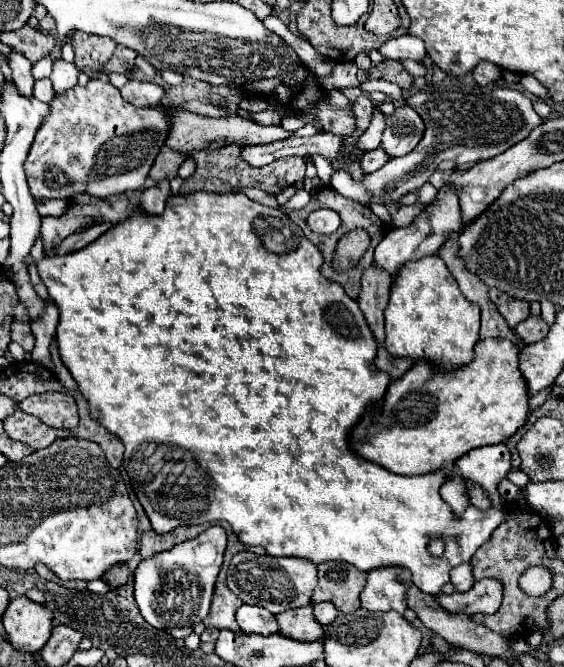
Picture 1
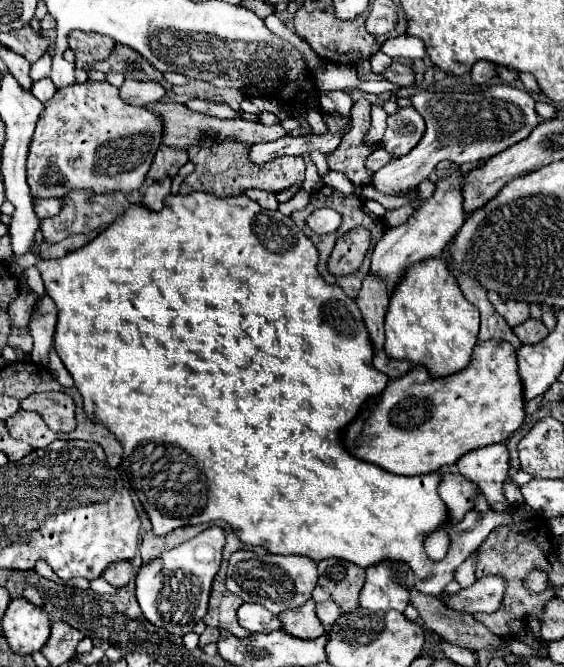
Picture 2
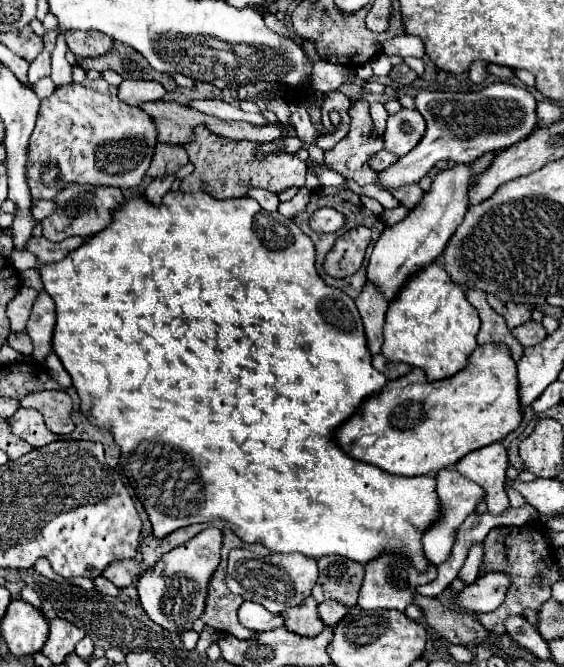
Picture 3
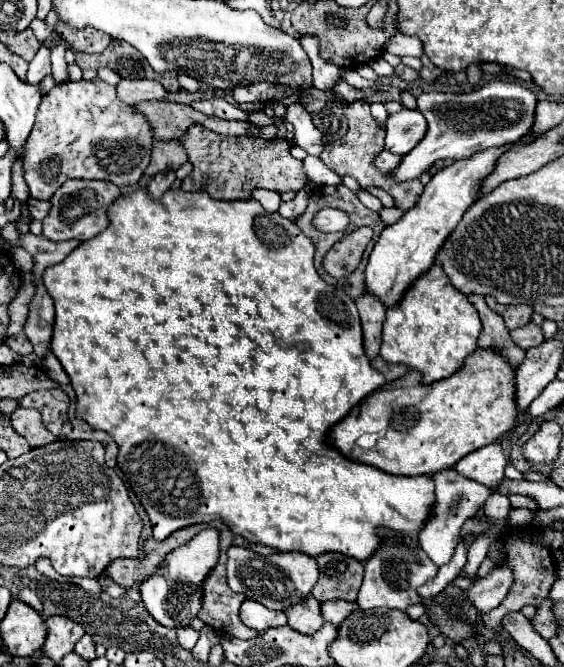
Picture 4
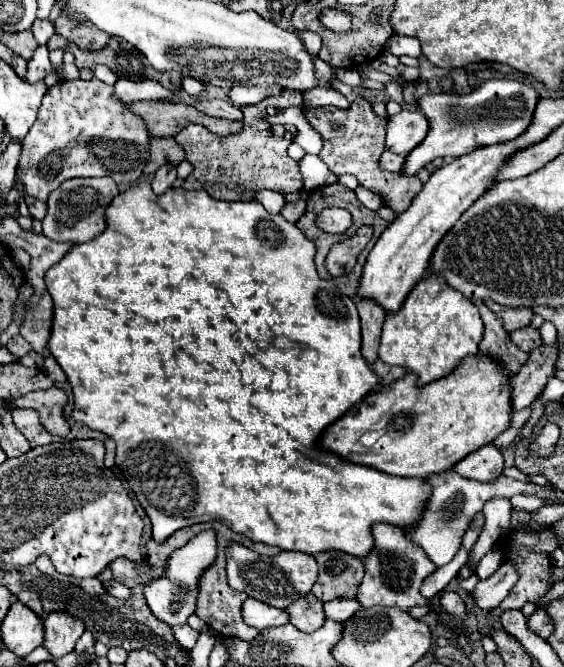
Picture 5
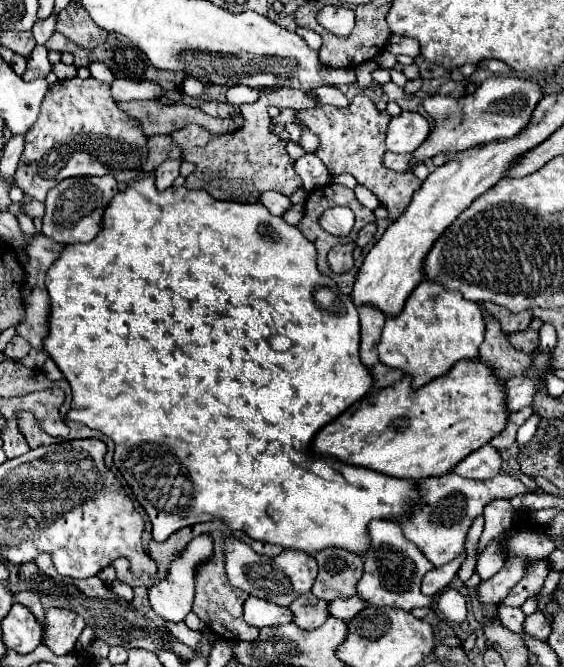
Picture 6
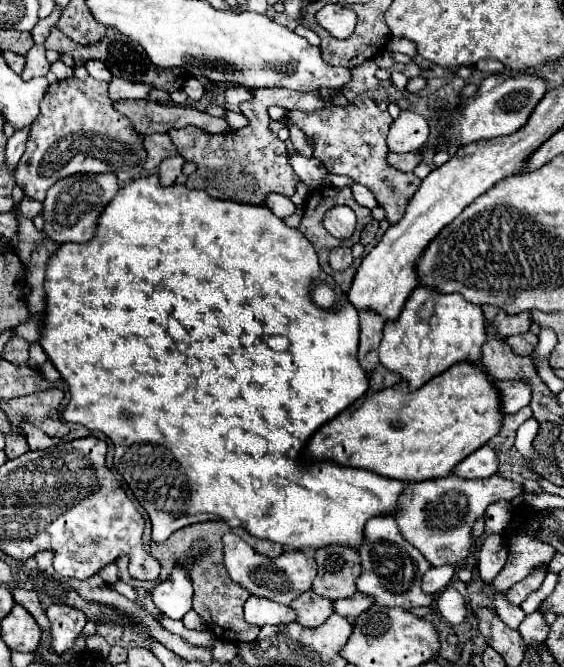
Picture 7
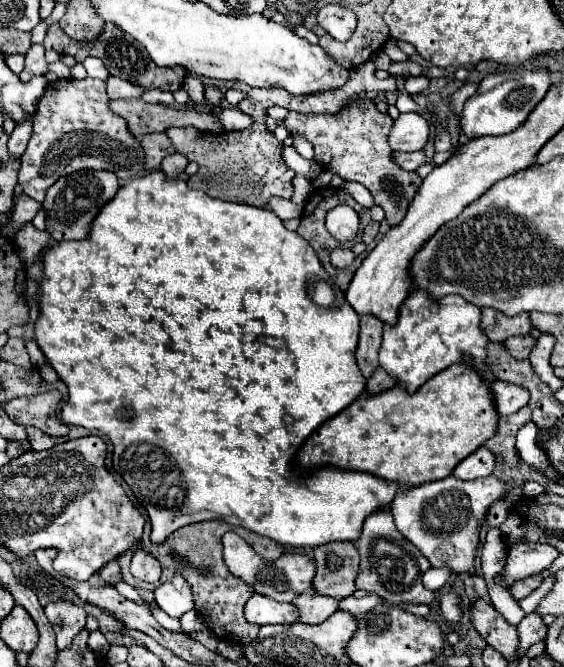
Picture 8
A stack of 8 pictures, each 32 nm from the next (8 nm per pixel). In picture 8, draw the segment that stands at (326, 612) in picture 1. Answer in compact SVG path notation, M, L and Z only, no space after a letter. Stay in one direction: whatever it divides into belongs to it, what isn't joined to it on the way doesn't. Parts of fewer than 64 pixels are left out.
M356 590L350 598L344 598L344 600L338 602L338 610L340 610L340 612L348 612L348 614L352 614L354 618L358 618L358 616L362 616L364 612L368 612L370 608L378 606L378 604L380 604L380 600L376 600L376 596L372 596L372 594L368 594L368 592Z

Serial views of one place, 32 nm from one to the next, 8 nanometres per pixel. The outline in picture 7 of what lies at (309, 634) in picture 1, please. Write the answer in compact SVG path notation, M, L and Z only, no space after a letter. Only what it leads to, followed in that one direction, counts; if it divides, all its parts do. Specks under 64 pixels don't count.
M304 592L290 604L290 608L296 610L296 622L300 626L316 628L332 614L332 604L332 600L316 596L314 592Z

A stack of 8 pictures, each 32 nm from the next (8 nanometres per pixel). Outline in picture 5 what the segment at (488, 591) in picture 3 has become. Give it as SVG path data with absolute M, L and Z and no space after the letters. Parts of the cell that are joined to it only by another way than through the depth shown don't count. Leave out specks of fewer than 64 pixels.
M504 562L490 578L478 580L478 584L470 592L470 596L474 598L478 608L492 610L506 598L506 594L510 592L510 588L514 584L516 584L516 568L512 568L512 564L508 564L508 562Z

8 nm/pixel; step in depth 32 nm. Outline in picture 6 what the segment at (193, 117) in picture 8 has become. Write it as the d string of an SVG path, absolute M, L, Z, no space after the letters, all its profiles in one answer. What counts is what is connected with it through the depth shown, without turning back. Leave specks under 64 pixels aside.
M134 100L128 104L120 104L132 118L136 118L146 136L166 134L170 136L174 130L180 130L188 124L198 124L212 134L230 134L236 132L238 126L232 120L212 118L204 112L200 112L194 106L186 104L162 104L160 100Z

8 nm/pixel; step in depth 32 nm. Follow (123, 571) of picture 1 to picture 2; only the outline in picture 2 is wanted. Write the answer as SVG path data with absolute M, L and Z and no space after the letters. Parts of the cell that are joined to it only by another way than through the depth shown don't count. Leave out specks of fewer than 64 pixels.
M116 562L116 564L112 564L110 568L104 570L102 578L106 582L110 582L114 588L122 588L126 582L130 582L132 574L134 574L134 570L132 570L130 562Z

